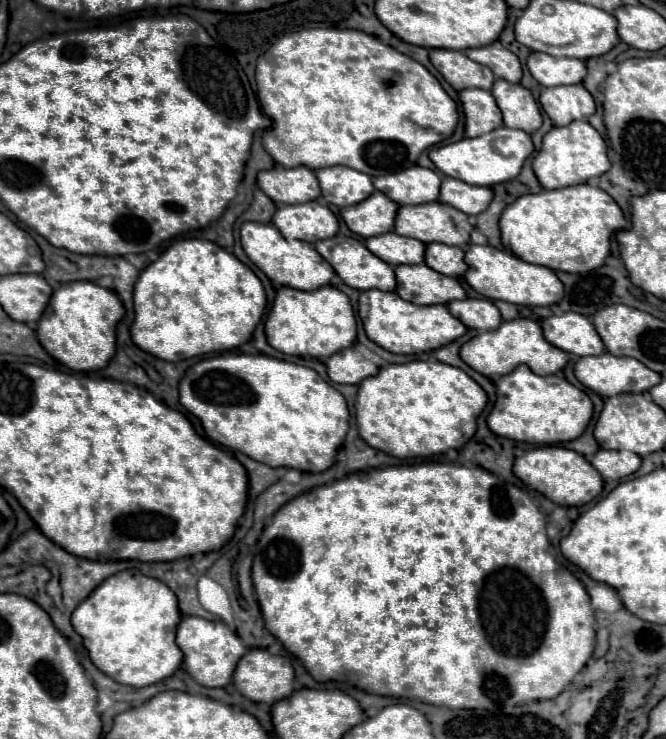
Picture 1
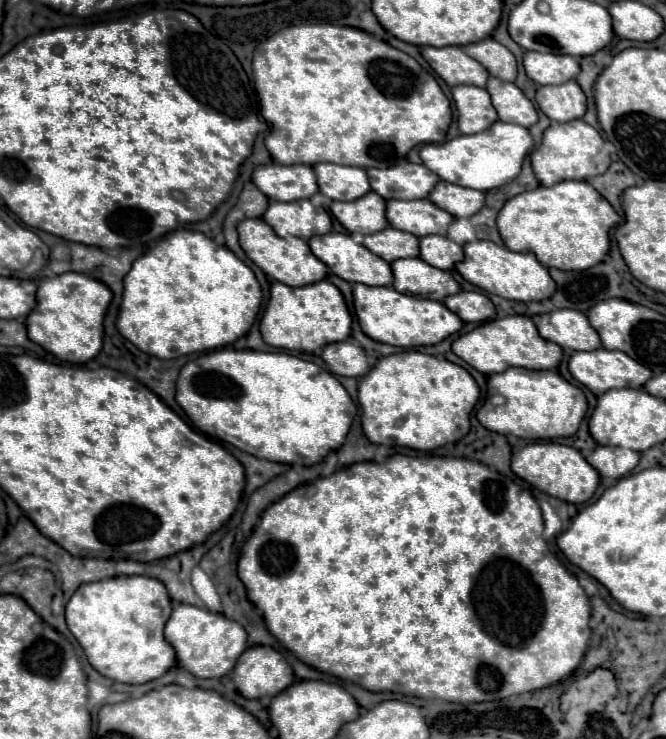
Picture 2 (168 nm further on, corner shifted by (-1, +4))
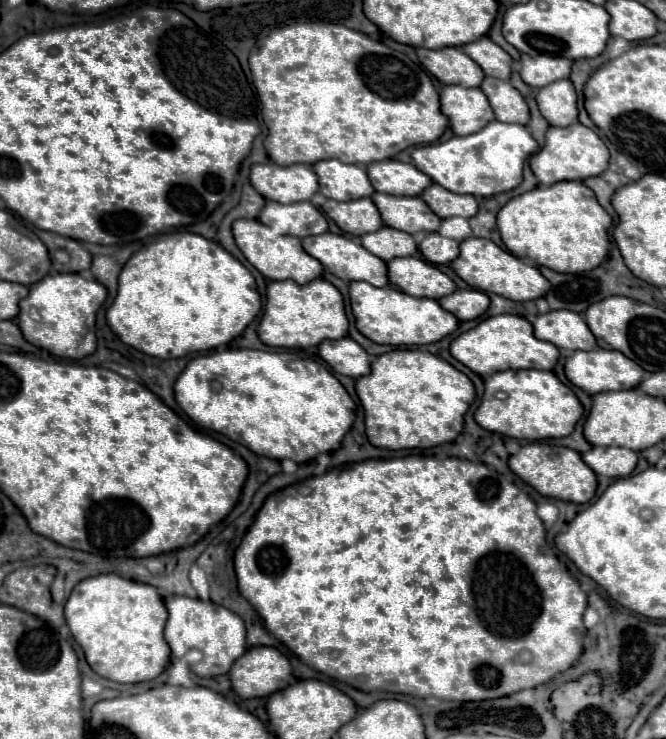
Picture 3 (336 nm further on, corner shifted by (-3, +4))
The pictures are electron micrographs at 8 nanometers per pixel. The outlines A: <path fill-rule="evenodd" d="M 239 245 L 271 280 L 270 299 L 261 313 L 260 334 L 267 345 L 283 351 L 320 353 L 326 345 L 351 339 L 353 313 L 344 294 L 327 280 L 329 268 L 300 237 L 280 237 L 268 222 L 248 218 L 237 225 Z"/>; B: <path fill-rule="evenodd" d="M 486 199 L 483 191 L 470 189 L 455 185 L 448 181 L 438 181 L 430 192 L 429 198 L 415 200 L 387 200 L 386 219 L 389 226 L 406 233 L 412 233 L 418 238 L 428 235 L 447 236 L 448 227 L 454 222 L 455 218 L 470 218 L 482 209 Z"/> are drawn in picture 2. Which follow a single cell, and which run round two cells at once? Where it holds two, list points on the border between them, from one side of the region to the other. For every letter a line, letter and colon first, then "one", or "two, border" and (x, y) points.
A: two, border (326, 280), (318, 280), (302, 286), (290, 286), (283, 282), (272, 281)
B: two, border (428, 198), (442, 208), (455, 217)

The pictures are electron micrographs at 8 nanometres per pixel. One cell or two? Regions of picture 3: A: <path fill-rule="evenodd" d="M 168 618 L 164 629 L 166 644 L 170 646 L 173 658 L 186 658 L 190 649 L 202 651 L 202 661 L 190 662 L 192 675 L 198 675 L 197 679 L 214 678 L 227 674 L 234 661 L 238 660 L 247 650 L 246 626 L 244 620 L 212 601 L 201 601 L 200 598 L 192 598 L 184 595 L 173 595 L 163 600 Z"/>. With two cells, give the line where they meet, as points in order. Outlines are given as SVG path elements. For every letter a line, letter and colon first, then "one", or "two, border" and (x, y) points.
A: one

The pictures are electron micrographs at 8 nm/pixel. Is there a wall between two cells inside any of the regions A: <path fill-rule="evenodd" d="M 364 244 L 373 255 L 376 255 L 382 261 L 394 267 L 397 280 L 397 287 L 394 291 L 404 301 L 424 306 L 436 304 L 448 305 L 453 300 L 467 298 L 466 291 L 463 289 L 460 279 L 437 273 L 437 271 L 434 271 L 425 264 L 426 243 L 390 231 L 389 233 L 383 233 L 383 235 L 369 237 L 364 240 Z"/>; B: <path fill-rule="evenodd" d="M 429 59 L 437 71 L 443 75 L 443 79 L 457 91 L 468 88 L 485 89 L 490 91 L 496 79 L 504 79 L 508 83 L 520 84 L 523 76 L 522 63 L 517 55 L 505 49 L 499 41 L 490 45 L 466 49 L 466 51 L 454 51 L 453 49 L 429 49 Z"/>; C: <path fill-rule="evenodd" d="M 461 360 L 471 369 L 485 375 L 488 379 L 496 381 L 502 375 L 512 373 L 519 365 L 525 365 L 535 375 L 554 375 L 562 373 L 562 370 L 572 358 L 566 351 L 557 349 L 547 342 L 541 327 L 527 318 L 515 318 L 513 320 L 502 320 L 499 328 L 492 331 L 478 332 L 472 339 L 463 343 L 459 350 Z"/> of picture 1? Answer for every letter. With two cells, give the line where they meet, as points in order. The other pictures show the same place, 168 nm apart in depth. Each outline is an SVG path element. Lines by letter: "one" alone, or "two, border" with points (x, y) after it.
A: two, border (424, 262), (403, 263), (397, 264), (394, 267)
B: two, border (465, 51), (473, 60), (484, 64), (496, 78)
C: one

